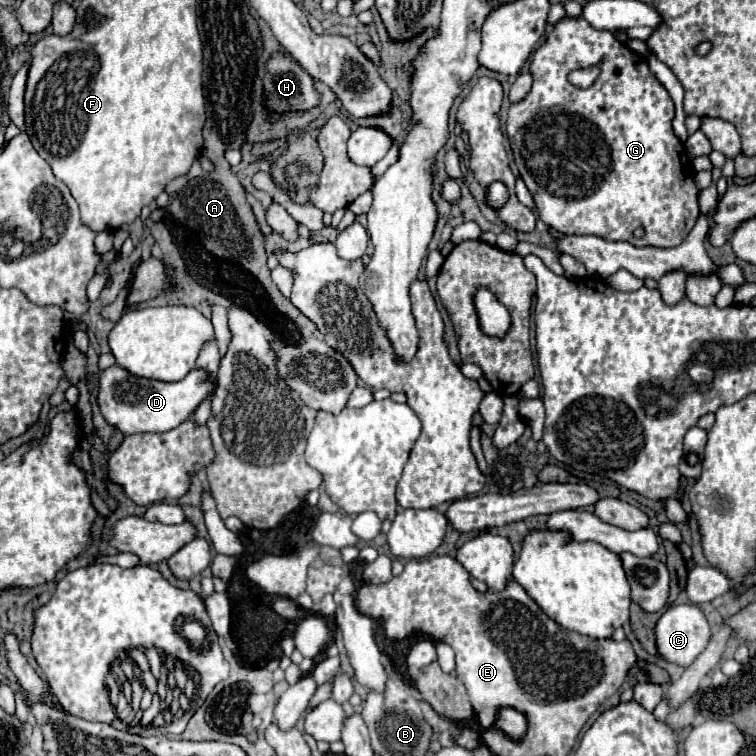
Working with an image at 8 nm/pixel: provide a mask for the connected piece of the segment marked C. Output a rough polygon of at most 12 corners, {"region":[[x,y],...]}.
{"region":[[696,604],[670,606],[656,624],[664,660],[690,666],[712,636]]}

